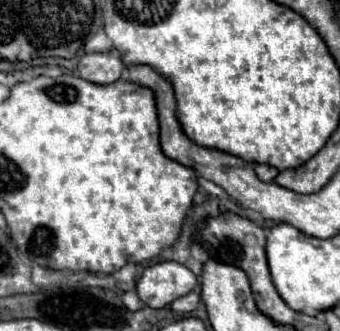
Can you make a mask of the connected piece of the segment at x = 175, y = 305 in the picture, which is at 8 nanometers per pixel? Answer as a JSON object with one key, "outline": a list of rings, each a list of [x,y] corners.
{"outline":[[[193,290],[193,292],[189,292],[187,296],[181,296],[181,298],[173,300],[173,302],[169,304],[169,308],[171,308],[171,312],[187,314],[187,312],[193,312],[193,310],[197,308],[199,300],[201,300],[201,298],[199,298],[199,292],[197,292],[197,290]]]}

